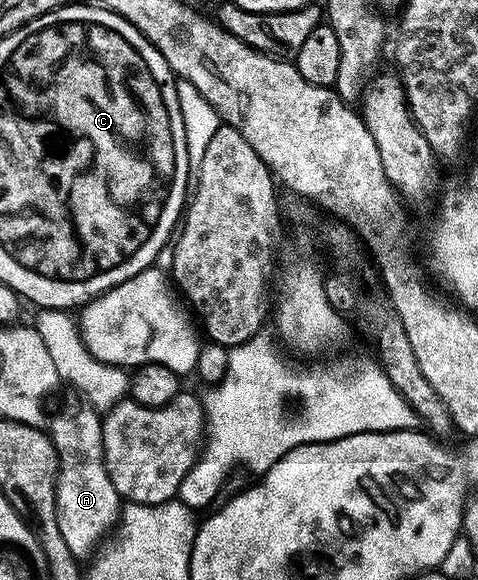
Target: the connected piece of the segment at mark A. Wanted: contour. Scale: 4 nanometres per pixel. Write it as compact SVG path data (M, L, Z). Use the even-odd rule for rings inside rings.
M84 406L78 412L65 412L53 420L51 435L61 469L57 475L57 513L59 531L67 541L71 554L85 562L94 555L95 549L116 529L123 511L123 501L109 477L105 465L105 447L103 446L103 416L100 411Z

